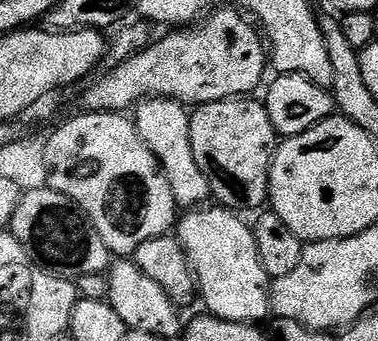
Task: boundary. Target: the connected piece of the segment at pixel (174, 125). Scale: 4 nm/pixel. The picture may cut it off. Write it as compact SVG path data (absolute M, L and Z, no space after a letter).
M146 98L135 110L139 136L143 136L147 148L151 148L151 152L157 157L157 163L161 166L161 172L171 188L171 196L175 196L178 207L201 208L210 201L211 195L207 176L203 176L199 164L195 164L195 152L191 152L189 116L190 111L172 98Z

